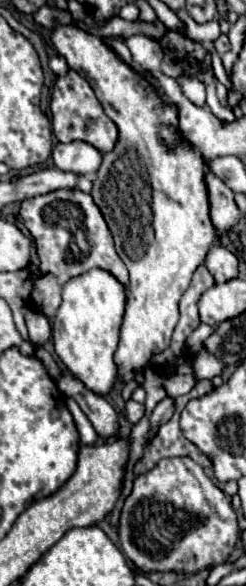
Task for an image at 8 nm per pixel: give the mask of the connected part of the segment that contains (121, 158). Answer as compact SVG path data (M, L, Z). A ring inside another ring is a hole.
M57 23L51 33L51 41L57 47L59 55L65 57L67 65L89 81L105 113L119 127L119 141L115 149L103 157L103 163L97 171L97 179L93 181L91 197L101 209L105 221L111 223L109 229L115 239L117 253L129 271L125 317L121 325L119 349L115 351L115 363L123 383L141 381L141 371L153 365L153 355L163 353L169 347L173 327L179 321L179 299L189 287L193 271L203 263L215 239L215 227L209 221L207 189L203 183L207 165L205 159L193 147L189 147L177 137L177 109L173 105L161 103L151 91L151 87L141 81L141 77L129 65L125 65L99 37L87 33L85 29L73 23Z

